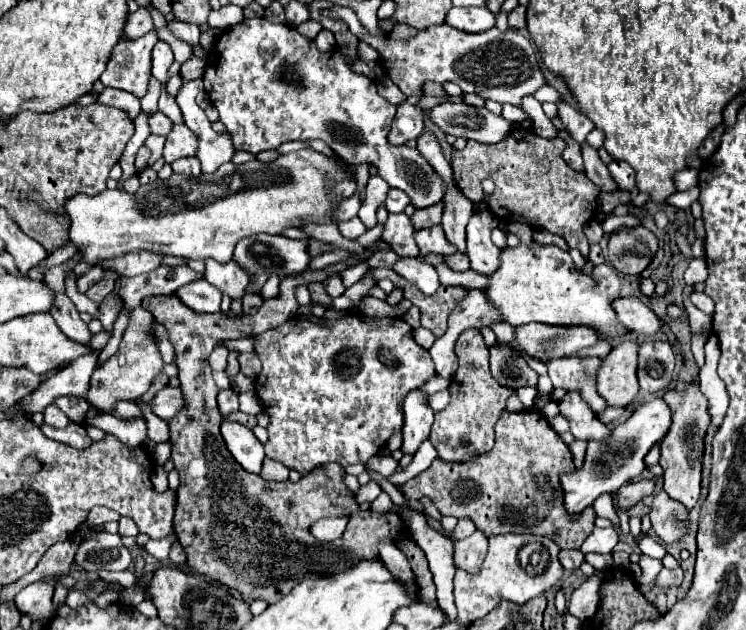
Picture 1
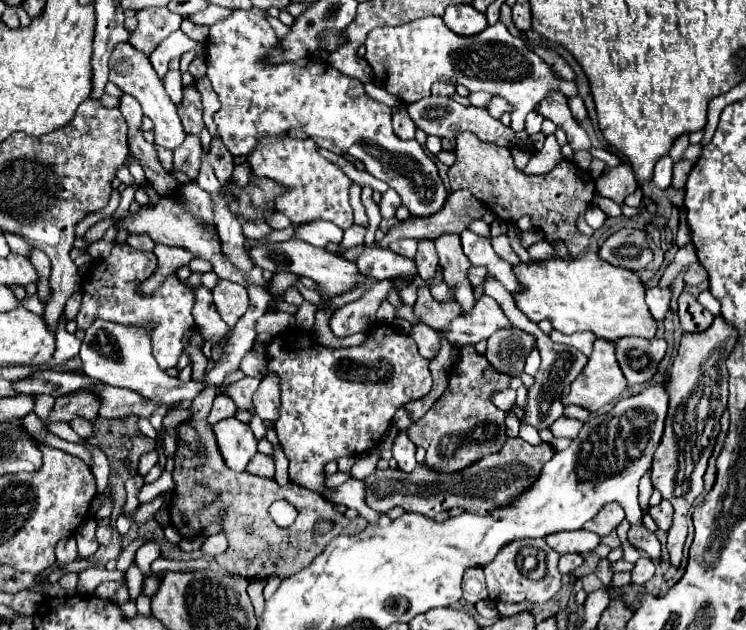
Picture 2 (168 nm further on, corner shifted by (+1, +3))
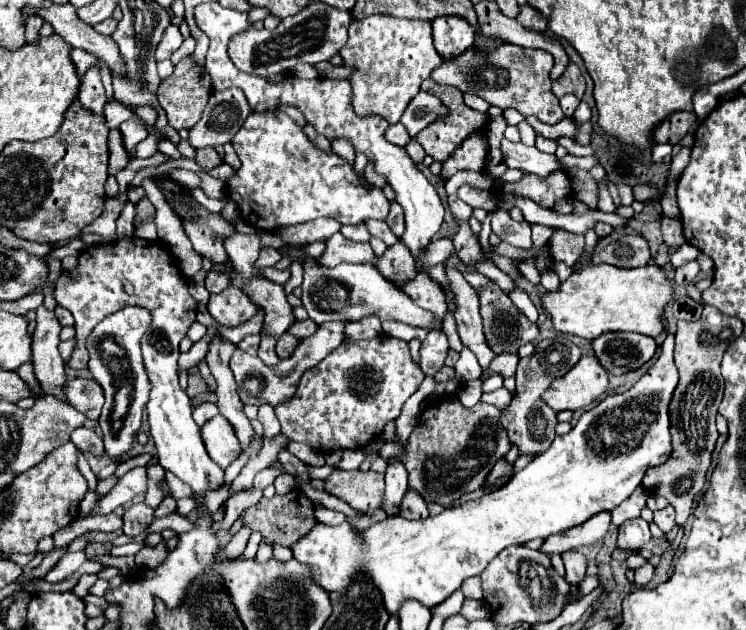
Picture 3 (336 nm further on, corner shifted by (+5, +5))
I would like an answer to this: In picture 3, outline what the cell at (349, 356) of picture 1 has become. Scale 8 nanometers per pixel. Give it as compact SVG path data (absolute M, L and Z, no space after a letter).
M388 335L368 341L342 341L340 347L324 357L316 367L304 371L296 395L288 403L276 407L276 417L280 419L284 435L288 435L292 441L306 443L316 451L362 449L382 433L388 421L394 421L400 415L402 405L418 389L422 379L424 373L412 363L406 341Z

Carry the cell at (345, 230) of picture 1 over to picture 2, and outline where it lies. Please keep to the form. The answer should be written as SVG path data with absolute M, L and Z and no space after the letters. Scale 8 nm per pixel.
M312 221L312 223L304 223L300 225L296 237L318 245L318 247L326 247L330 241L342 241L342 229L330 221Z

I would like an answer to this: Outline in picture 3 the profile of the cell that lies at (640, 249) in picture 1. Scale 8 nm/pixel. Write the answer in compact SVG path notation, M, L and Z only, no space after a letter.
M626 235L610 243L604 251L592 255L592 263L608 263L614 267L634 269L644 267L650 261L650 247L640 235Z

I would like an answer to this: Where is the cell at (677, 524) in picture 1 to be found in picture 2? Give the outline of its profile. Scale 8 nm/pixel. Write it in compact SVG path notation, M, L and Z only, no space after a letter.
M662 499L660 505L650 507L648 513L654 519L654 523L658 525L658 529L662 529L662 531L670 529L670 525L672 525L672 505L666 499Z

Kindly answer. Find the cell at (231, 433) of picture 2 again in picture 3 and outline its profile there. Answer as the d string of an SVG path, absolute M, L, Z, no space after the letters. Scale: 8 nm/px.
M216 415L208 423L204 423L200 433L202 433L208 455L222 469L226 469L240 455L240 445L236 441L232 425L222 415Z

